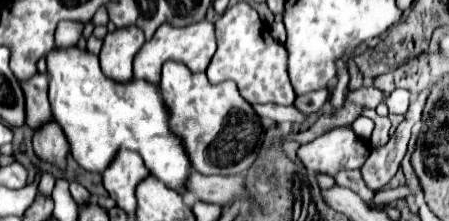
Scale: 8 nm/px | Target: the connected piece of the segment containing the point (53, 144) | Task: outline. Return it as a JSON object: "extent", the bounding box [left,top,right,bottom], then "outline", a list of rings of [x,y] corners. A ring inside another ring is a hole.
{"extent":[34,122,70,170],"outline":[[[56,122],[46,124],[46,128],[34,134],[34,152],[40,160],[58,166],[58,170],[66,168],[66,158],[70,152],[70,144]]]}

